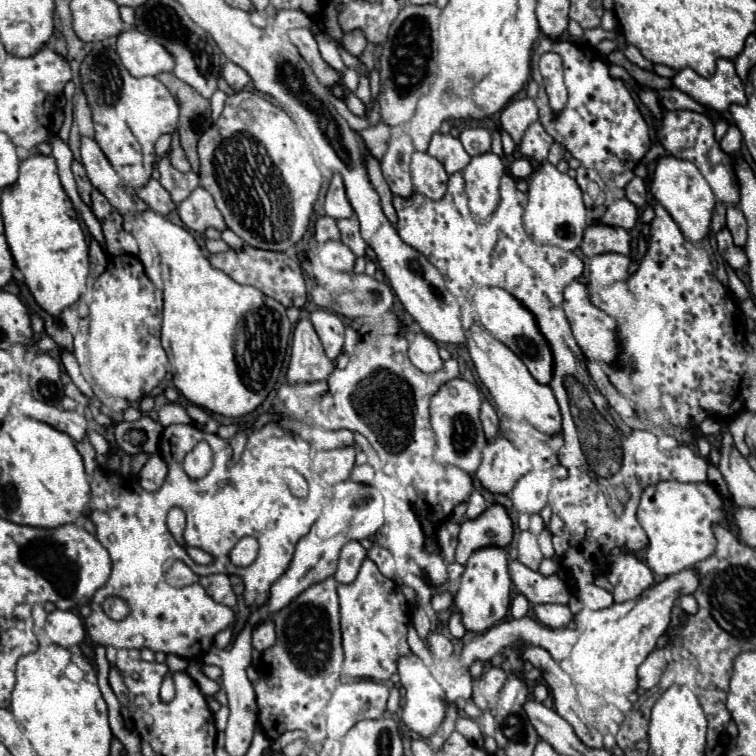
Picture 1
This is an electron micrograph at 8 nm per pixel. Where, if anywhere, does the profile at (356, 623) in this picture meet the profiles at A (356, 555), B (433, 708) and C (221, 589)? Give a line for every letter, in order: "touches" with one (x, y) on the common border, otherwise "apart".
A: touches (357, 575)
B: touches (400, 655)
C: apart

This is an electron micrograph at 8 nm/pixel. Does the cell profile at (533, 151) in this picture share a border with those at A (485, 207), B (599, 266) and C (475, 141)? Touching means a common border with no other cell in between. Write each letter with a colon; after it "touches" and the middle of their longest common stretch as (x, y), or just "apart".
A: apart
B: apart
C: apart

